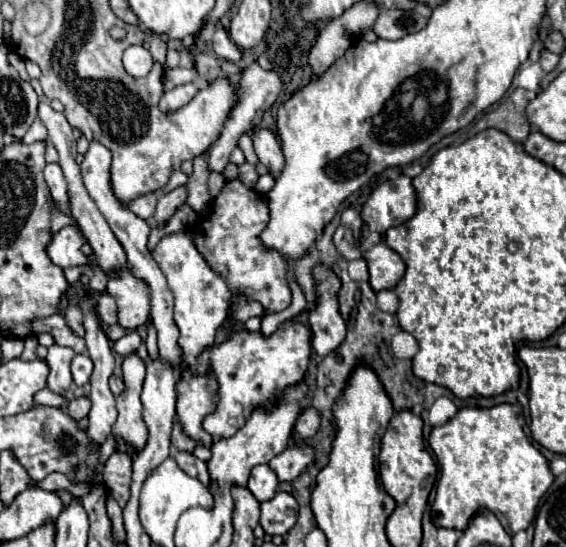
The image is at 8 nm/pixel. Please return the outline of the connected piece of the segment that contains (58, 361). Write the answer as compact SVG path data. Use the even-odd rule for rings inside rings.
M51 345L49 353L45 357L45 363L49 367L49 379L47 385L53 393L59 395L67 395L69 387L73 387L73 379L71 379L71 359L75 357L75 351L69 347L61 347L61 345Z

